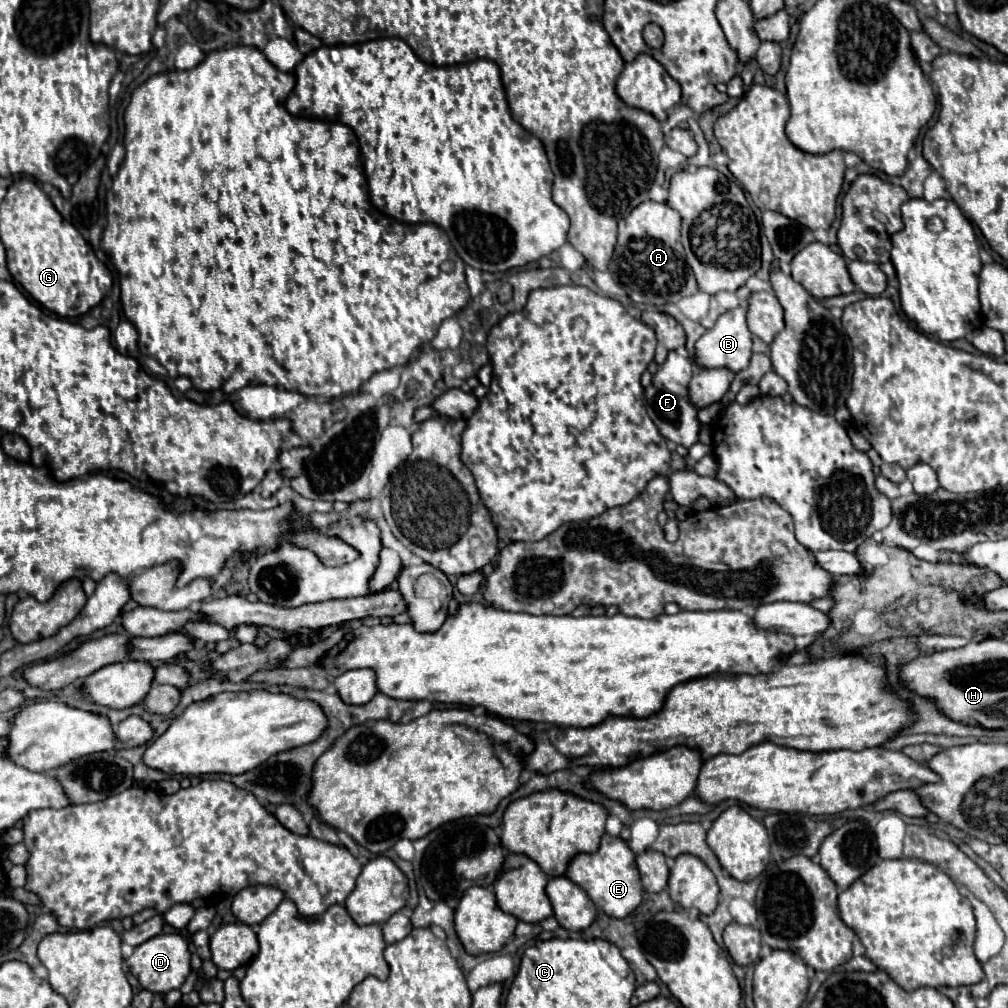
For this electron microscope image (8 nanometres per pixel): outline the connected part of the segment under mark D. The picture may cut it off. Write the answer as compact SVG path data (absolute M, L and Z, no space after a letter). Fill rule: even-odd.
M159 934L135 948L135 952L125 960L131 974L139 980L141 988L155 994L167 994L169 990L181 988L187 974L191 972L191 954L189 944L181 934Z

